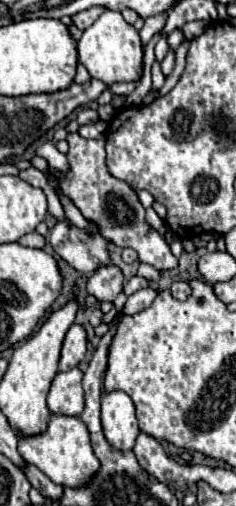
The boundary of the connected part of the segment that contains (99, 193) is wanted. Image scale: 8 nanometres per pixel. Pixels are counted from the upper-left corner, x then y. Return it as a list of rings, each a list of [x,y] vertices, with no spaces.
[[[68,134],[66,140],[70,144],[70,174],[66,178],[60,178],[62,192],[80,208],[86,220],[94,222],[100,228],[106,240],[122,248],[134,248],[140,262],[146,262],[156,270],[174,270],[178,266],[178,258],[170,252],[168,242],[144,222],[144,208],[138,202],[136,192],[126,182],[120,182],[118,178],[112,178],[112,174],[108,174],[104,140],[86,140],[80,134]]]

